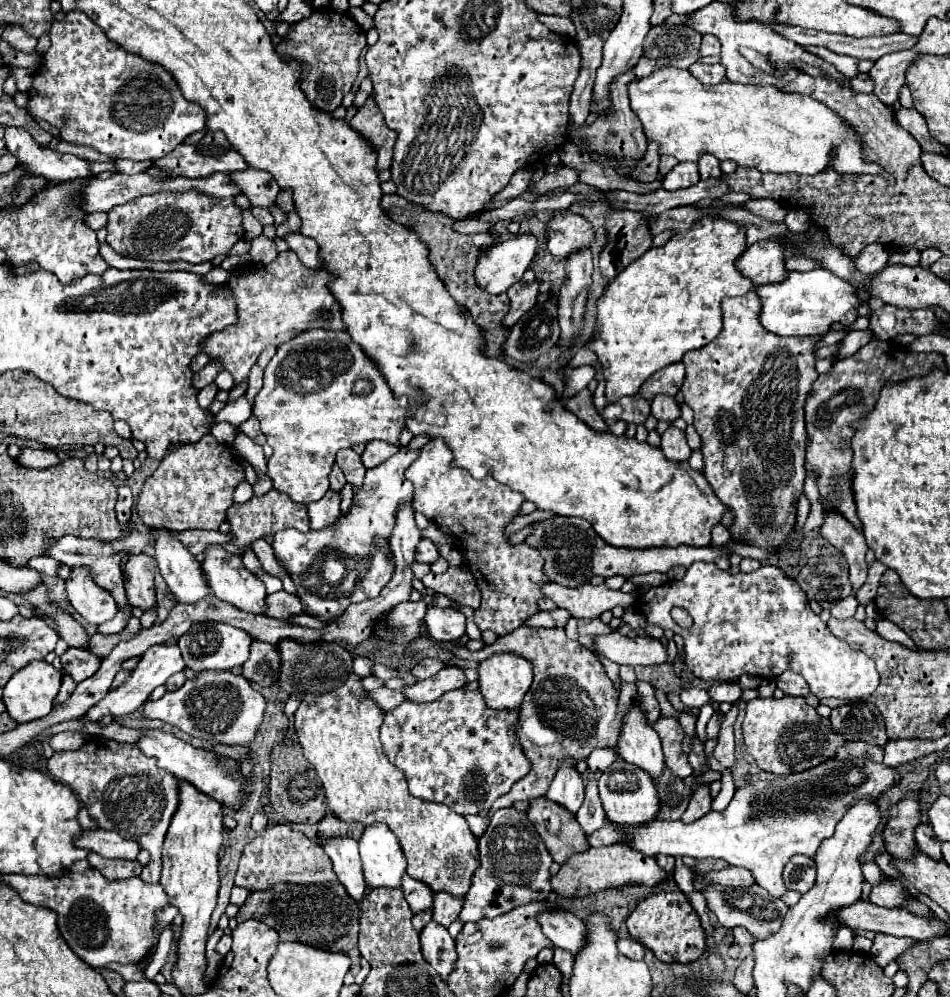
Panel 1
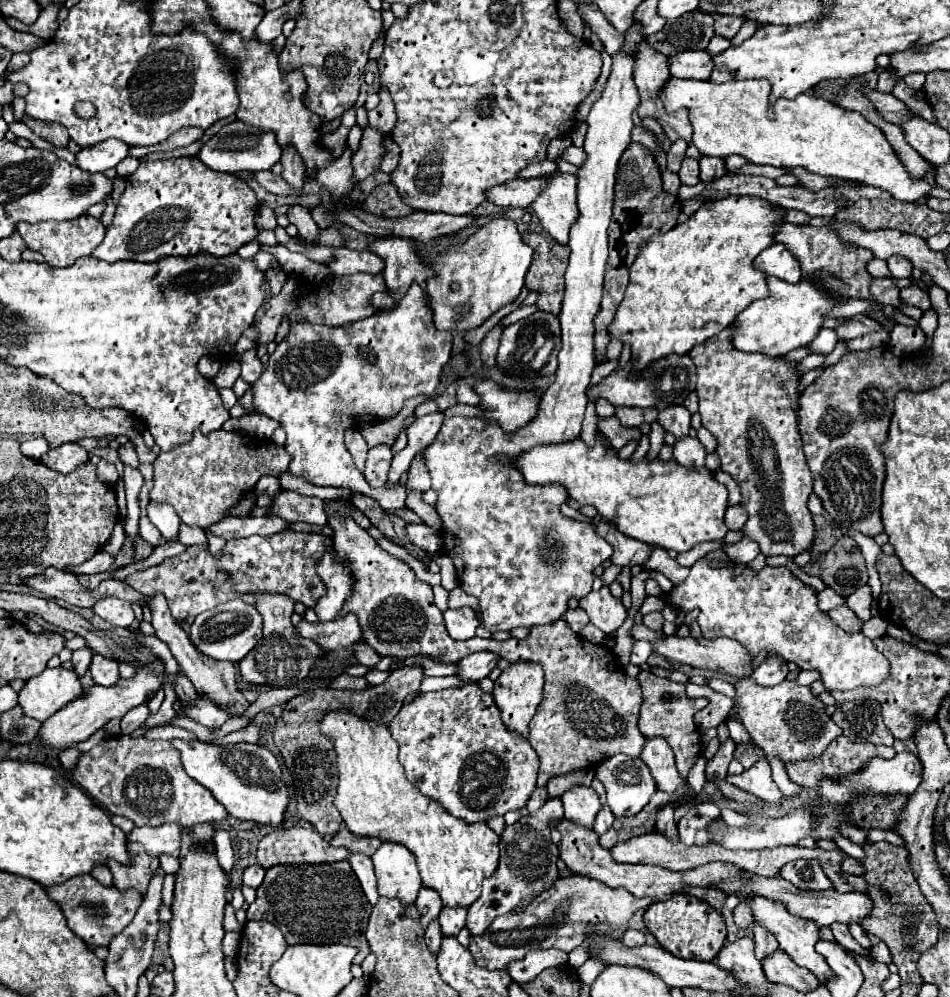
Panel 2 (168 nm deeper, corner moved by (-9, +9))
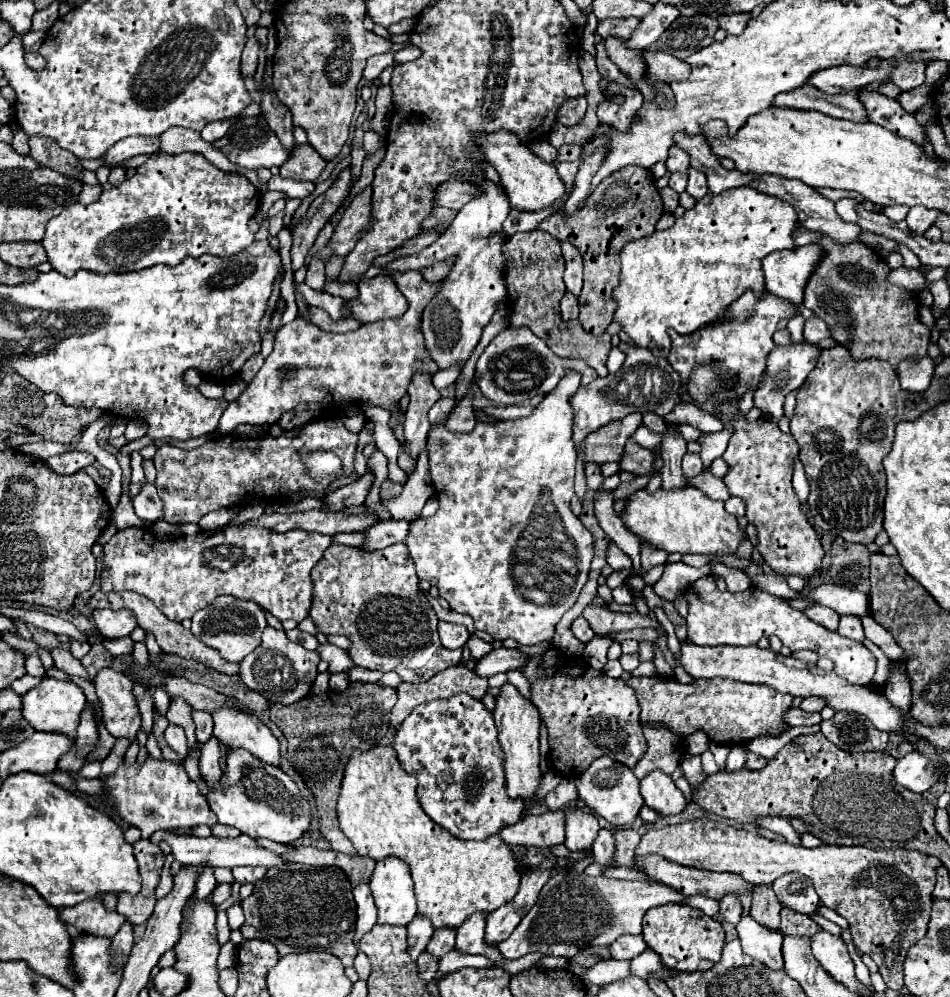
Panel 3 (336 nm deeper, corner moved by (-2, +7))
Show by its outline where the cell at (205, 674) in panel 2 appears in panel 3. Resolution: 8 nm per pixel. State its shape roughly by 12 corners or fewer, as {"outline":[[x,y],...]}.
{"outline":[[218,708],[214,736],[278,764],[280,744],[250,712]]}

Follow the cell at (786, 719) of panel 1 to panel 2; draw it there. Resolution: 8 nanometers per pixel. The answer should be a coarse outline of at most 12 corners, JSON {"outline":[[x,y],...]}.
{"outline":[[735,684],[765,756],[817,758],[839,734],[809,686]]}

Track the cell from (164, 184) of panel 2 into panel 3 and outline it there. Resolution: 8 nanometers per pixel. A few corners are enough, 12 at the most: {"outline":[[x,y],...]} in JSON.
{"outline":[[156,152],[42,240],[64,276],[254,242],[260,192]]}

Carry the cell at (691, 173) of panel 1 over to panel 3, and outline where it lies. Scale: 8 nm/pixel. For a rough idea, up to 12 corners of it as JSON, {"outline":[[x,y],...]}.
{"outline":[[686,172],[670,174],[670,188],[678,194],[686,190]]}

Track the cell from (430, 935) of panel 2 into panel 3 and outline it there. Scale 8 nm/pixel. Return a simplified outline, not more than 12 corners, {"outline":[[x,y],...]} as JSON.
{"outline":[[424,950],[418,958],[420,974],[434,980],[438,974],[436,956]]}

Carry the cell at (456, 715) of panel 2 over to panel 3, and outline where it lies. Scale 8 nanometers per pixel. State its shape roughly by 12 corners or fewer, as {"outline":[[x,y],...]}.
{"outline":[[416,706],[394,734],[424,812],[462,840],[516,824],[486,706]]}

